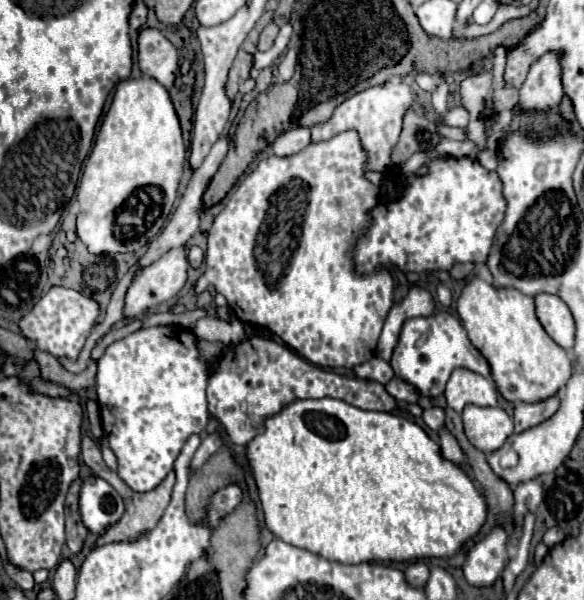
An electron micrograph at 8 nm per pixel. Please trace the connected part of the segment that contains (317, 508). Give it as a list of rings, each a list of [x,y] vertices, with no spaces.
[[[320,398],[320,400],[296,400],[294,404],[286,406],[280,414],[274,418],[268,418],[264,422],[266,430],[264,434],[256,436],[248,444],[248,460],[258,484],[260,502],[266,518],[266,526],[284,542],[306,548],[326,560],[336,560],[342,564],[360,564],[360,562],[414,562],[420,558],[452,558],[462,550],[466,540],[478,536],[482,530],[482,524],[488,516],[488,504],[482,496],[480,488],[474,484],[474,480],[454,462],[440,456],[440,444],[434,442],[418,424],[410,422],[408,418],[400,414],[388,414],[388,412],[368,412],[360,410],[356,406],[346,404],[344,400],[336,398]]]

